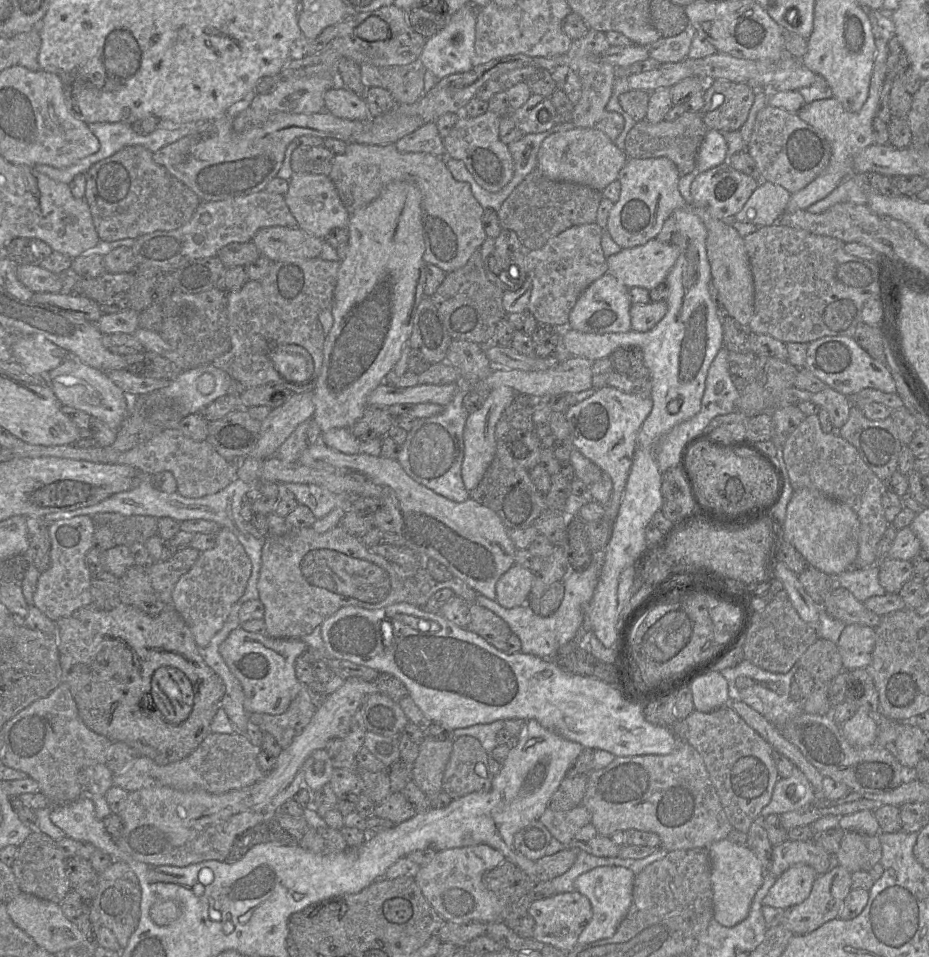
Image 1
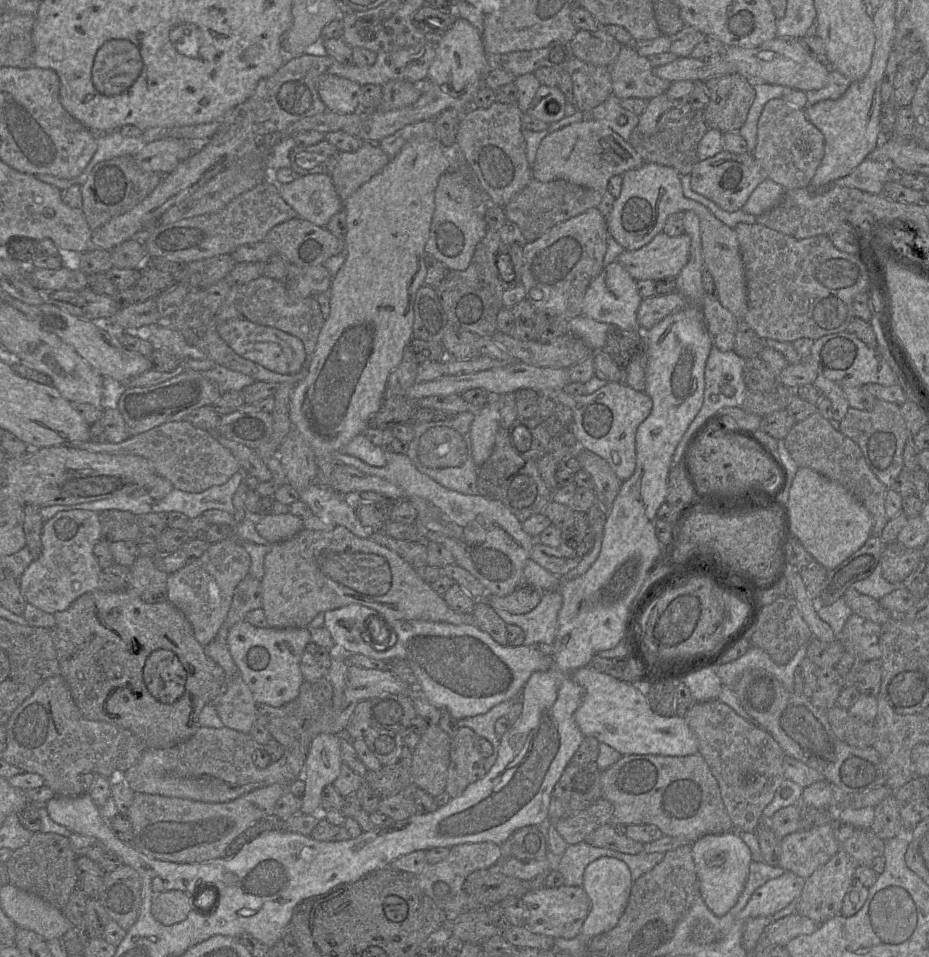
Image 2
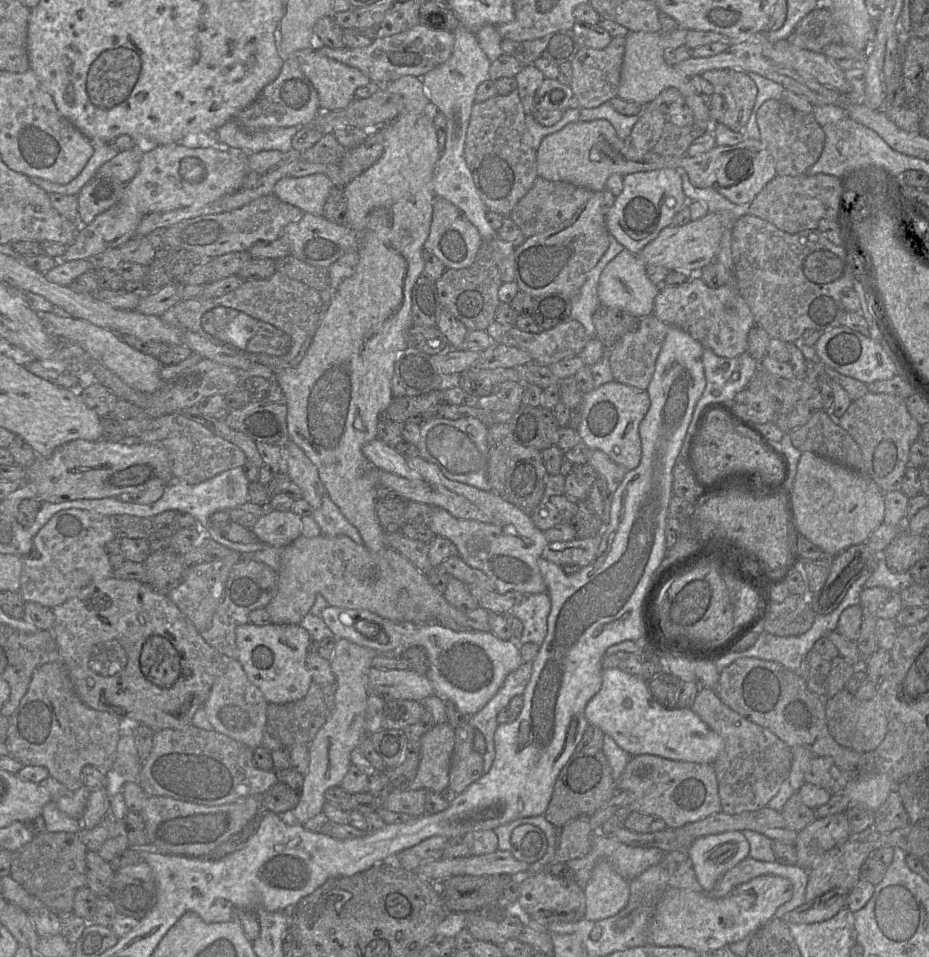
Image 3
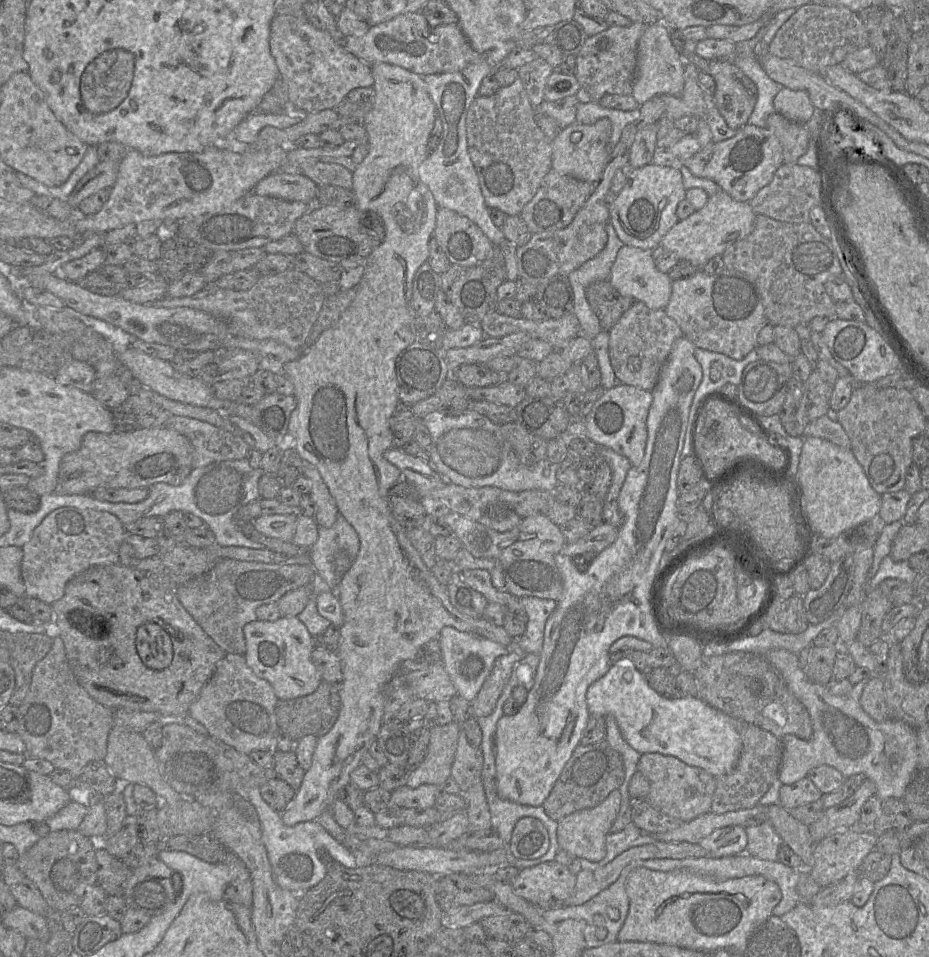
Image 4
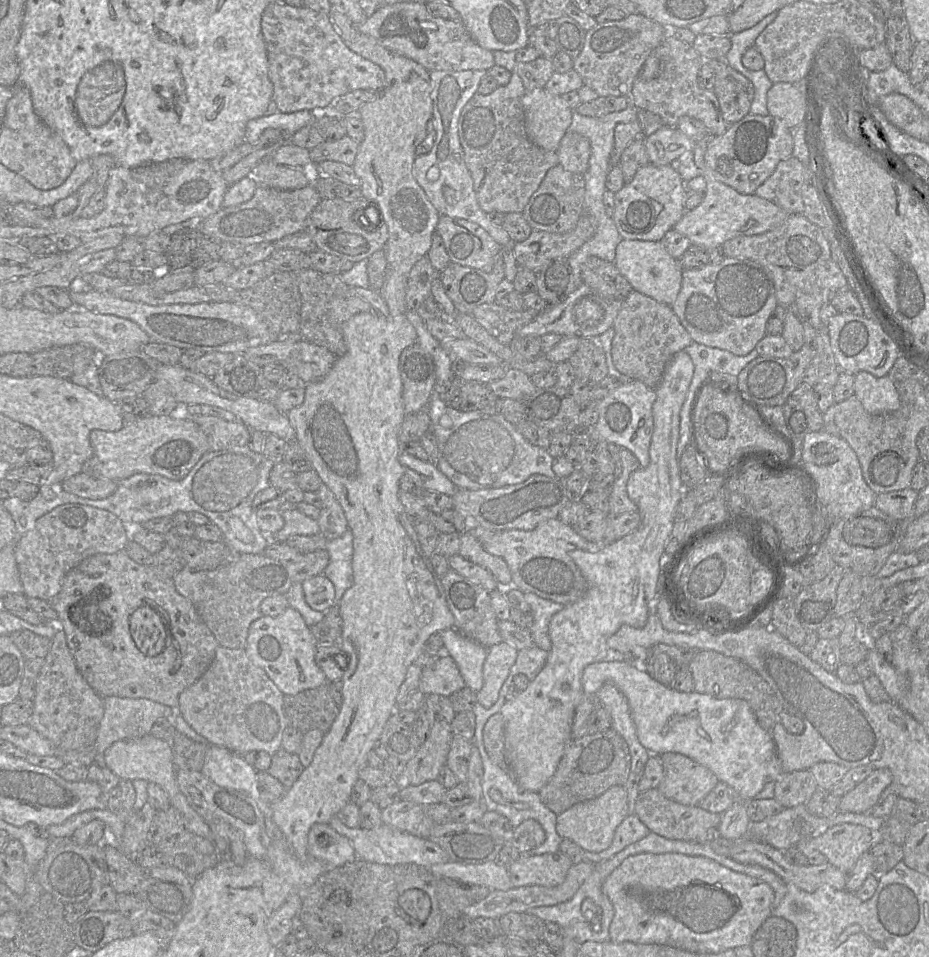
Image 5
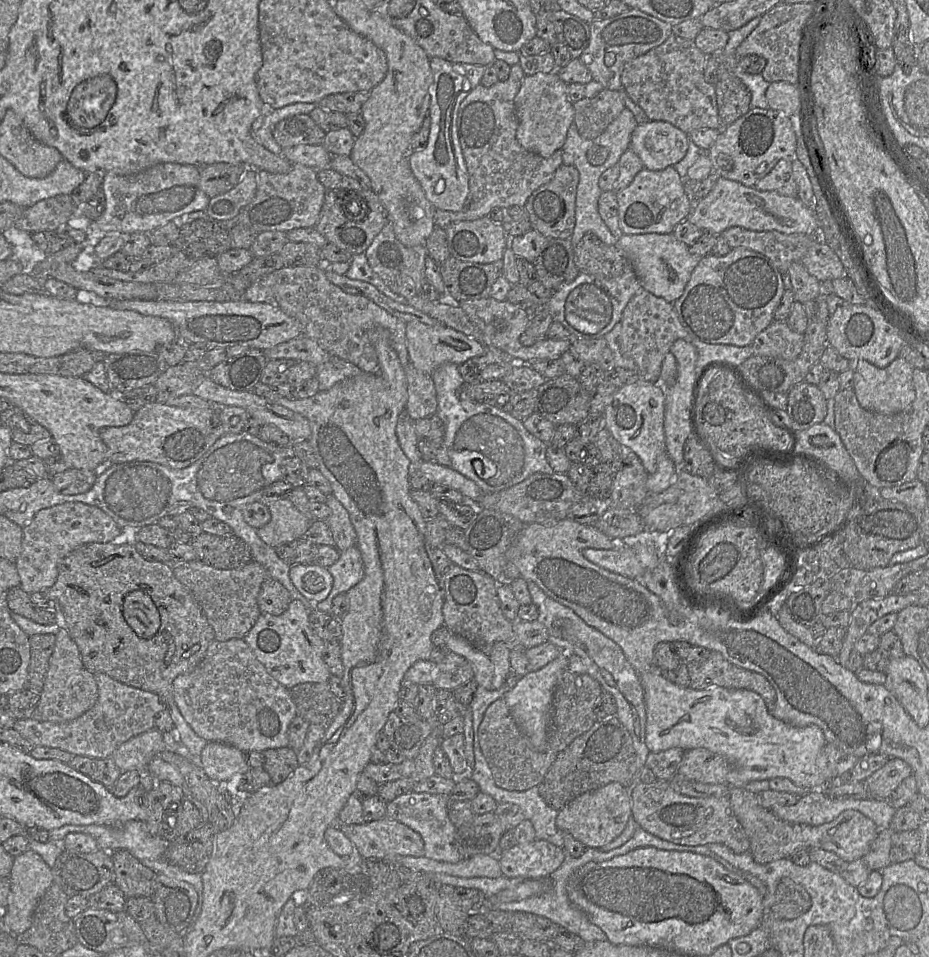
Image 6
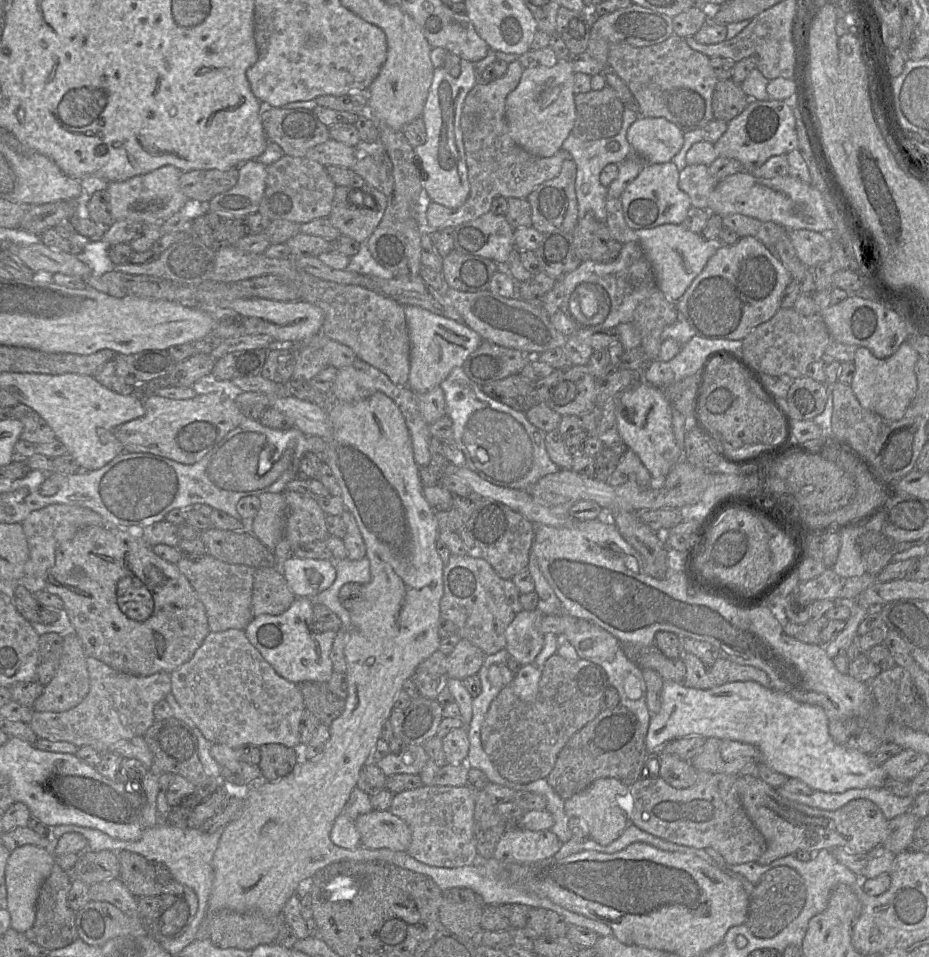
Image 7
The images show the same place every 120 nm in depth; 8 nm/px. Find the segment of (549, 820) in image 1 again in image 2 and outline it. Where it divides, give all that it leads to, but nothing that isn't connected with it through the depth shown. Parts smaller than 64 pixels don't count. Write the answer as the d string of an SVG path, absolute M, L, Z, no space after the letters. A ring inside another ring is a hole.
M601 798L579 813L552 824L568 845L585 841L586 837L600 826L610 824L614 807Z

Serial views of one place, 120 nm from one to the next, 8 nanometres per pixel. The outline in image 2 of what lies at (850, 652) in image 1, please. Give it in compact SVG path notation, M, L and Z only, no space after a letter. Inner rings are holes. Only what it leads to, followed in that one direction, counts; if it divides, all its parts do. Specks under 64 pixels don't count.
M852 614L847 620L842 632L841 641L845 647L845 640L851 642L854 649L862 662L867 662L873 659L880 659L882 652L879 646L879 639L881 634L881 625L865 619L856 614Z

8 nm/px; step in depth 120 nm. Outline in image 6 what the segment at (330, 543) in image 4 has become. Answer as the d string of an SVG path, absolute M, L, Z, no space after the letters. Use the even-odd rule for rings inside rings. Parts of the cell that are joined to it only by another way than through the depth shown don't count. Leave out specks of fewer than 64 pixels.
M357 546L340 552L340 557L327 568L334 578L333 587L328 597L316 604L316 609L332 614L333 599L340 593L346 593L364 577L364 564Z

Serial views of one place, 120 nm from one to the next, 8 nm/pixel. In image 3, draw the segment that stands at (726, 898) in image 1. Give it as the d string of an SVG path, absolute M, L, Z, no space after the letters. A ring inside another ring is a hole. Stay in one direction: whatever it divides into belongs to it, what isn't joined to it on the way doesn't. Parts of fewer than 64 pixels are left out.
M729 831L699 838L687 852L699 884L709 892L725 872L748 857L749 850L741 831Z

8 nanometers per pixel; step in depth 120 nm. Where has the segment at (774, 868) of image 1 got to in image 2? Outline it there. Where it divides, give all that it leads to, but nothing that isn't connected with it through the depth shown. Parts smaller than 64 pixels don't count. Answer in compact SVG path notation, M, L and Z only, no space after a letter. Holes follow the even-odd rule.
M832 823L807 831L797 831L780 841L779 867L807 879L840 849Z

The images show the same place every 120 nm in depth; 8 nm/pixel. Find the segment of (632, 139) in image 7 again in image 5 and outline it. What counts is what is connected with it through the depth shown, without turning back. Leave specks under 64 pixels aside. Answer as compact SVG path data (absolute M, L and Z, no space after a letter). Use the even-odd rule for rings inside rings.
M663 126L653 134L643 137L649 163L670 165L687 151L694 149L694 141L676 126Z

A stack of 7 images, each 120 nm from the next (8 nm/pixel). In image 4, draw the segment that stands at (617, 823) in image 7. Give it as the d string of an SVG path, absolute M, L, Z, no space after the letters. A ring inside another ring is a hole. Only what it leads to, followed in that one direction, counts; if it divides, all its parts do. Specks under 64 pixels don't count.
M619 789L612 791L599 805L576 811L560 821L557 825L557 840L560 849L589 861L597 862L606 855L606 836L615 821L621 804L621 793Z

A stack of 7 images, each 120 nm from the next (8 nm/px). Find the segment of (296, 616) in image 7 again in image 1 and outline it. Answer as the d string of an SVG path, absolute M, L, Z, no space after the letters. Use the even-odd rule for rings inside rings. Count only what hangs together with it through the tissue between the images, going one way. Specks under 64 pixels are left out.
M241 627L233 630L221 644L220 654L244 691L244 709L248 714L285 713L303 690L297 679L295 662L309 646L302 639L274 639L268 635L250 633Z

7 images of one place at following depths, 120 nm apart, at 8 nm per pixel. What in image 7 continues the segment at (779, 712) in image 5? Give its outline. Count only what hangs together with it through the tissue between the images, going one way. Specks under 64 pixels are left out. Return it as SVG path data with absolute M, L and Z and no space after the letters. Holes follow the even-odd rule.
M684 653L682 660L686 665L683 684L688 688L706 690L730 682L753 681L772 689L766 672L753 666L739 665L723 658L717 659L712 665L706 665L690 653Z

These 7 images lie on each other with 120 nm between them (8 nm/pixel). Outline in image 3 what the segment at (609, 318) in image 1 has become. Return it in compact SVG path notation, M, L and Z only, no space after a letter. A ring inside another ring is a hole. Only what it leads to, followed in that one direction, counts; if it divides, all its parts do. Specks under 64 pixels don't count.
M624 249L604 268L598 282L598 299L601 305L626 311L637 318L653 314L654 299L660 287L653 284L647 274L646 265L638 257Z

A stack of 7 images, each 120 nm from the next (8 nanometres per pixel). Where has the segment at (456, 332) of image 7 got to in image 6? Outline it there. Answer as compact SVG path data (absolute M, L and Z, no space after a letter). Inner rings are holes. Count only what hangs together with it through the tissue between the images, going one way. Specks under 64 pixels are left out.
M421 322L406 323L407 350L410 363L418 370L432 375L445 363L462 364L470 358L481 356L486 347L477 340L445 325L429 326Z

